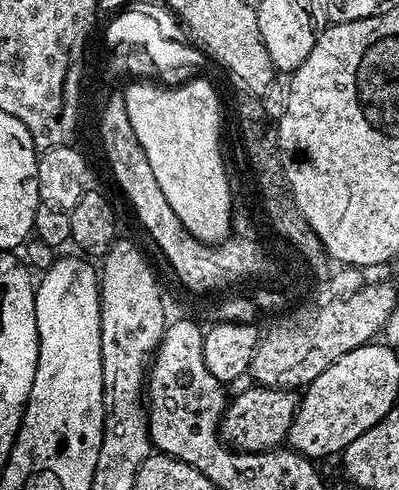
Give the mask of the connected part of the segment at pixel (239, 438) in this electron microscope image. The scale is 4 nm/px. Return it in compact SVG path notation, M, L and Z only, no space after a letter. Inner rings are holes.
M253 385L247 392L228 401L223 419L219 421L219 436L230 449L244 454L260 454L262 450L276 449L286 439L300 401L296 391Z

